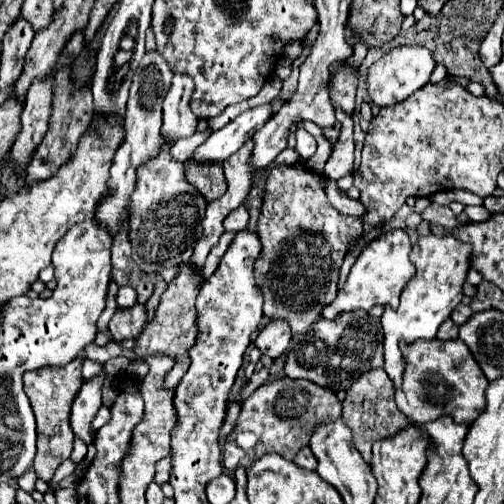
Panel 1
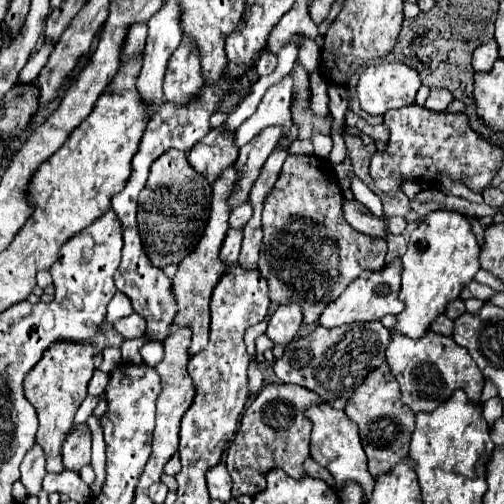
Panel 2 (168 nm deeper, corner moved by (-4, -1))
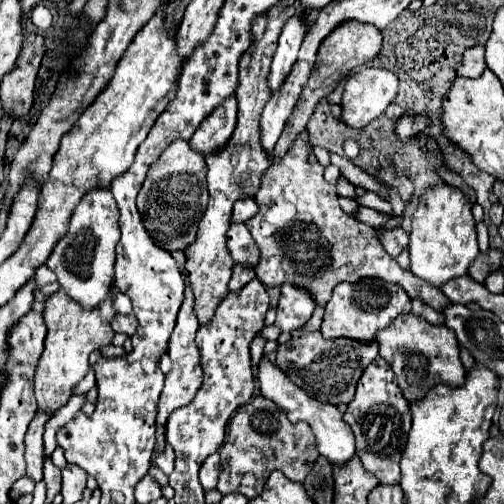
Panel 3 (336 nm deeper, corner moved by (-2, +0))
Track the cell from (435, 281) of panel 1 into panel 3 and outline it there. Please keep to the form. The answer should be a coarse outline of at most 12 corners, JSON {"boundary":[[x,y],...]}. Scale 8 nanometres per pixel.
{"boundary":[[428,189],[410,233],[410,271],[440,287],[478,255],[464,191]]}

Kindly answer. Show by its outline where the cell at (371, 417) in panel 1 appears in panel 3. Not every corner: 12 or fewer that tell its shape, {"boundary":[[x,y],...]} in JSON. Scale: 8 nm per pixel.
{"boundary":[[386,359],[362,373],[344,421],[382,485],[400,481],[412,425]]}

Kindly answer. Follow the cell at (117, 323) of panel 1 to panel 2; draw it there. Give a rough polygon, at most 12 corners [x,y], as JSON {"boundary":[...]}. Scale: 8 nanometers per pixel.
{"boundary":[[136,312],[114,322],[124,338],[140,338],[146,322]]}

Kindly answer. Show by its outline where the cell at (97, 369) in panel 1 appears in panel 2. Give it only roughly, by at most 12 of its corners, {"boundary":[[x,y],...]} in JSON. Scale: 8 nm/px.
{"boundary":[[96,368],[88,392],[92,396],[104,394],[108,372]]}

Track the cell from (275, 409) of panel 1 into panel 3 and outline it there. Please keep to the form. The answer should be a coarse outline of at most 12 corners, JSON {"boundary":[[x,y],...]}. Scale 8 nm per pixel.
{"boundary":[[258,395],[232,415],[220,493],[254,499],[274,469],[304,481],[310,425]]}

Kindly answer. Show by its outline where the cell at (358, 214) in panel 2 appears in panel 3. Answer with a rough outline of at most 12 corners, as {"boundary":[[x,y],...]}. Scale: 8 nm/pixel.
{"boundary":[[402,227],[382,233],[380,241],[390,257],[408,247],[410,237]]}

